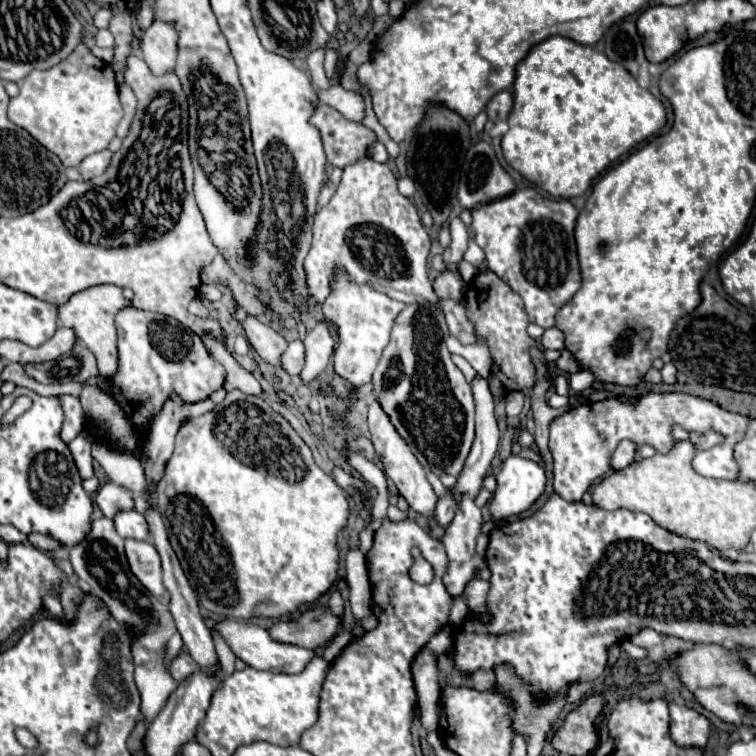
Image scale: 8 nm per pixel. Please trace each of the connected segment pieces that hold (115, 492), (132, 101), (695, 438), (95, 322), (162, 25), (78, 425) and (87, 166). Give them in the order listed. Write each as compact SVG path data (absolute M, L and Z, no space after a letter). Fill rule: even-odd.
M112 481L104 483L98 493L96 493L96 503L98 507L102 509L102 513L106 517L114 517L116 513L120 511L126 511L126 509L134 509L134 499L132 499L132 493Z
M128 85L120 87L120 103L122 103L122 109L124 109L124 117L122 117L120 127L118 127L118 137L124 139L128 135L130 123L132 123L134 113L136 113L136 95L132 93L132 89L128 89Z
M706 431L706 433L692 433L690 435L690 443L696 447L696 451L704 451L710 449L714 445L720 445L724 441L724 435L716 433L716 431Z
M94 285L88 289L82 289L78 293L74 293L64 305L60 305L58 309L58 317L60 323L64 327L74 329L78 341L82 345L86 345L88 349L92 349L92 353L98 359L98 369L102 371L102 375L112 377L112 373L116 373L118 367L118 351L116 351L116 327L114 327L114 315L132 305L128 299L124 299L122 289L116 285Z
M154 21L142 39L142 57L156 75L164 75L176 63L178 31L174 21Z
M60 395L62 401L62 409L64 409L64 422L60 432L60 437L66 443L70 443L74 437L77 437L84 428L86 417L81 403L77 397L72 395Z
M106 149L106 151L98 151L94 155L88 155L80 165L78 165L78 171L82 173L82 177L88 181L88 179L94 179L98 175L102 175L106 171L106 167L110 165L110 159L112 159L112 153Z

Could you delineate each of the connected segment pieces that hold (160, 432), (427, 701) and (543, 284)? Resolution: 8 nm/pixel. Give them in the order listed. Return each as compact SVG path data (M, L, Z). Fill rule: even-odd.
M172 397L164 403L164 409L156 415L150 429L150 439L146 443L146 459L142 459L142 467L150 481L158 481L164 475L166 463L174 451L174 439L180 427L180 421L188 415L204 415L214 409L214 403L202 401L200 405L184 405L178 397Z
M424 649L412 665L416 689L418 689L418 705L420 705L420 721L426 733L438 729L438 657L434 651Z
M524 187L472 211L470 229L486 253L490 271L524 299L530 321L542 329L554 327L558 309L580 289L582 279L574 241L576 217L578 211L570 201L548 199L532 187Z

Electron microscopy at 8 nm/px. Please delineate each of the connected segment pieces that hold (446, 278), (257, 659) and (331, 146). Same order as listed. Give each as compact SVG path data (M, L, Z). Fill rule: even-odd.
M440 273L436 279L434 279L434 289L438 293L438 297L450 297L450 299L458 299L462 297L462 287L464 287L464 281L458 273Z
M222 619L214 623L214 631L222 635L222 639L228 643L228 647L234 651L238 659L242 659L248 667L254 667L254 669L266 669L266 671L278 671L278 673L300 673L306 667L306 663L314 657L314 651L310 649L296 647L296 645L284 645L284 643L270 639L268 631L254 623Z
M328 105L316 107L310 123L320 131L326 151L326 163L330 167L342 169L356 163L358 159L368 157L370 147L376 141L376 135L372 131L366 131L362 123L348 121L346 117L342 117L342 113Z

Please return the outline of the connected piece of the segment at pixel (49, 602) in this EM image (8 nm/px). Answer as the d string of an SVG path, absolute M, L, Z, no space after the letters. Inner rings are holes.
M46 597L46 599L44 599L44 607L46 607L46 615L48 615L48 617L64 619L64 609L62 609L62 605L60 605L58 599L54 599L54 597Z

